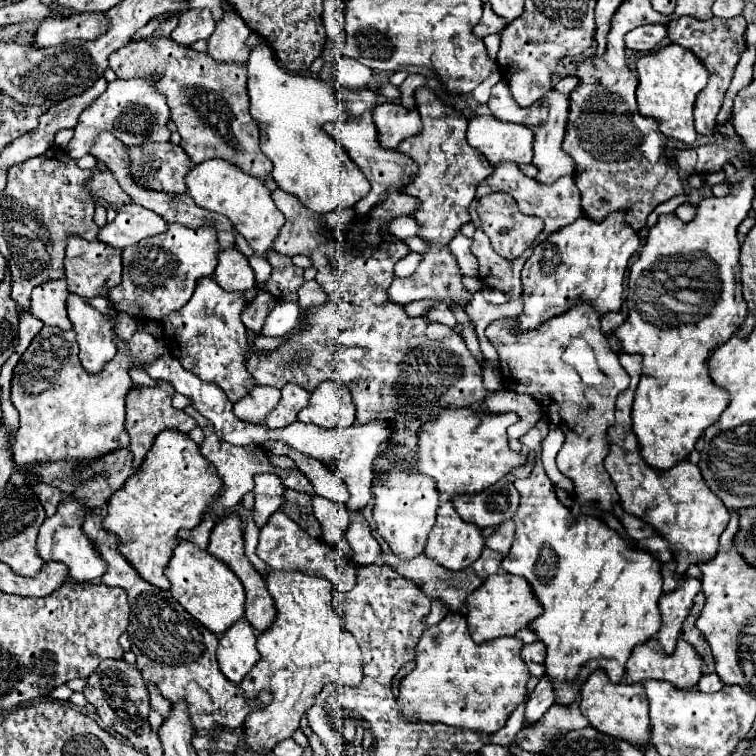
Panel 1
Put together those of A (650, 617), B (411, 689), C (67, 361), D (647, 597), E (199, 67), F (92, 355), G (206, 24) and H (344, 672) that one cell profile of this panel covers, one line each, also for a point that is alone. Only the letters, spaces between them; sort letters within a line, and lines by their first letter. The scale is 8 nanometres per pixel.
A D
B
C
E
F
G
H

